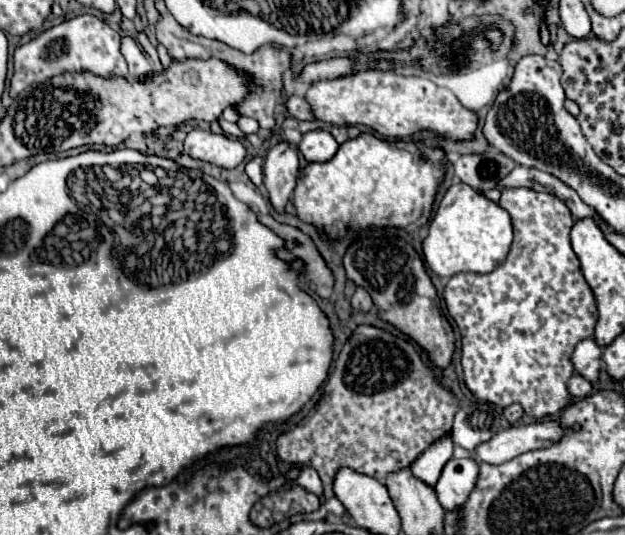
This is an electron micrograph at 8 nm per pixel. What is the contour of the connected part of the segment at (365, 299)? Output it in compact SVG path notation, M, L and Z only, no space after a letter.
M357 287L355 293L353 293L353 297L351 297L351 305L355 309L359 309L359 311L369 311L371 305L373 305L373 301L371 301L371 295L363 287Z

